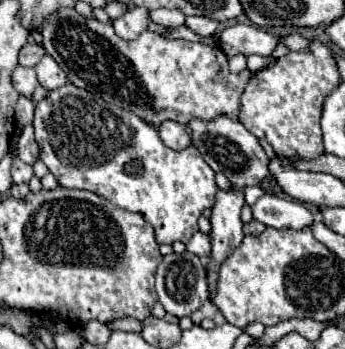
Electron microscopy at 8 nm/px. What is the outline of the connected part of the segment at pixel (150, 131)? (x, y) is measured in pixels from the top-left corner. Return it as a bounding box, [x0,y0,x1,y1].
[33,83,217,245]

